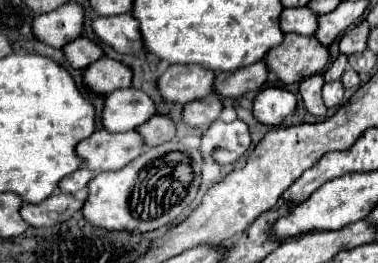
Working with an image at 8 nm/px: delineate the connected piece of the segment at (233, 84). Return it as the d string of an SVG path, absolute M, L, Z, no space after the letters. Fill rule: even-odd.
M261 59L253 63L253 67L241 67L241 71L231 71L229 75L217 75L215 93L225 99L237 99L239 95L259 91L269 77L267 63Z

